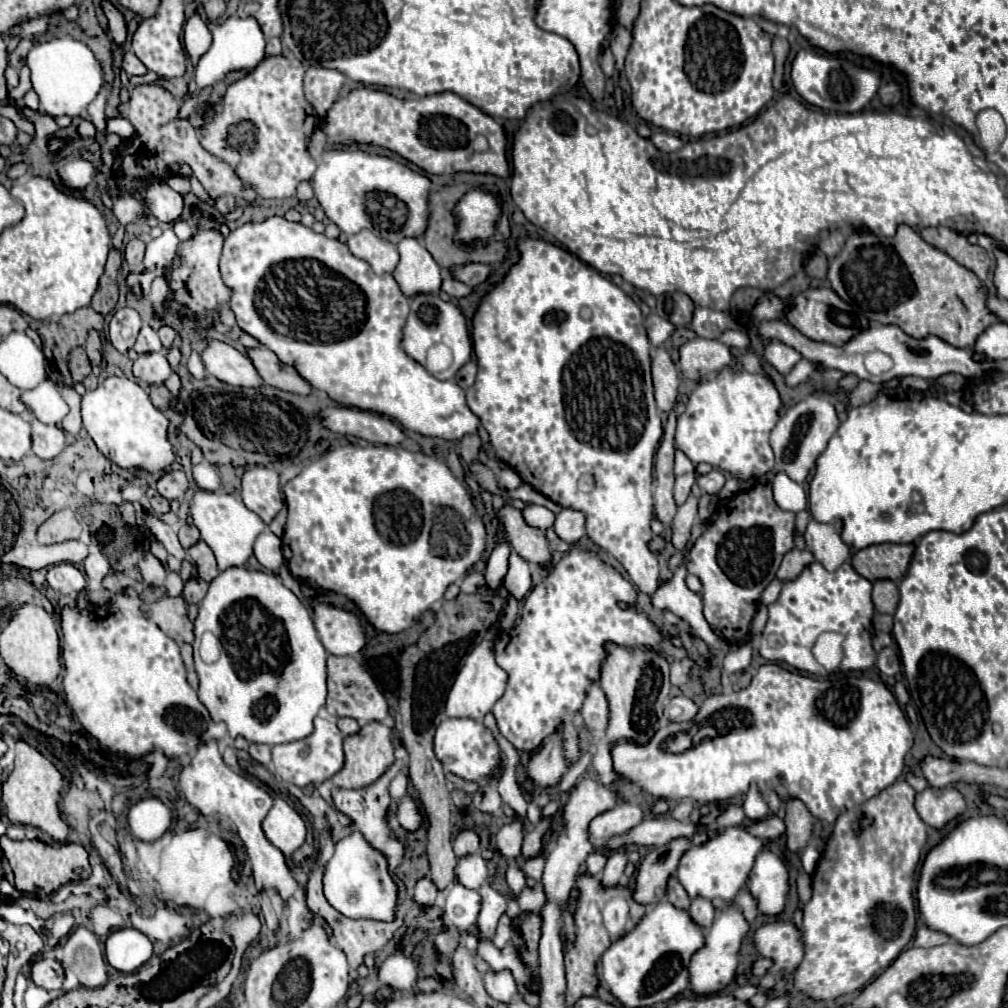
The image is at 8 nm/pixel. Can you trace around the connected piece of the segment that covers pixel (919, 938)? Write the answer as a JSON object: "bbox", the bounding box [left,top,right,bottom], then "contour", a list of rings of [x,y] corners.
{"bbox":[914,925,950,947],"contour":[[[920,925],[916,935],[914,935],[914,945],[916,947],[934,947],[934,945],[942,945],[942,943],[948,943],[950,937],[946,933],[940,933],[940,931],[934,931],[926,925]]]}

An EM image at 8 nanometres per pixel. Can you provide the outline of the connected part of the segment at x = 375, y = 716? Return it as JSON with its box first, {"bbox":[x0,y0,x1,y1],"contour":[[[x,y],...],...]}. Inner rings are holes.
{"bbox":[326,655,388,725],"contour":[[[328,655],[328,699],[326,709],[334,717],[352,717],[360,725],[382,721],[388,715],[388,703],[378,689],[372,673],[354,657]]]}

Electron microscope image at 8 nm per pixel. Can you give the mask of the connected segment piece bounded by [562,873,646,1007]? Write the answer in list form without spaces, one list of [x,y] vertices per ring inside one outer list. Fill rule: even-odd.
[[[582,873],[576,877],[576,887],[578,887],[578,905],[574,911],[574,925],[576,925],[576,935],[572,945],[568,945],[566,941],[566,933],[562,931],[562,943],[564,943],[564,965],[566,965],[566,1005],[572,1007],[580,997],[596,997],[596,989],[600,983],[598,977],[598,963],[602,953],[616,941],[616,937],[612,937],[604,925],[602,925],[602,907],[606,901],[606,895],[624,895],[630,903],[630,923],[626,927],[626,931],[632,931],[638,921],[642,919],[646,905],[638,903],[632,897],[632,889],[630,887],[604,887],[602,881],[590,873]]]

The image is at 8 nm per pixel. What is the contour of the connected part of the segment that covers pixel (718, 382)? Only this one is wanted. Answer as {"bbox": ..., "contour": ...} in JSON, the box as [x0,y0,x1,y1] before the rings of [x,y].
{"bbox":[676,367,782,481],"contour":[[[724,367],[722,371],[714,373],[710,381],[700,381],[698,387],[690,393],[686,411],[678,417],[676,427],[676,447],[682,449],[692,463],[710,463],[714,469],[726,471],[738,481],[750,481],[756,477],[764,477],[774,471],[774,453],[770,447],[770,431],[776,425],[778,411],[782,407],[780,393],[776,385],[764,373],[748,373],[748,371],[734,371],[732,367]]]}

